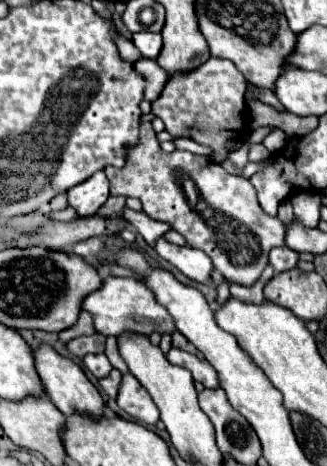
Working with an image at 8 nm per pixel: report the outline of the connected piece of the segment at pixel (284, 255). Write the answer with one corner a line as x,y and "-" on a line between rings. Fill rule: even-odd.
272,248
270,250
270,264
274,266
276,272
286,272
286,270
292,270
296,268
300,260
300,254
290,250
290,248

